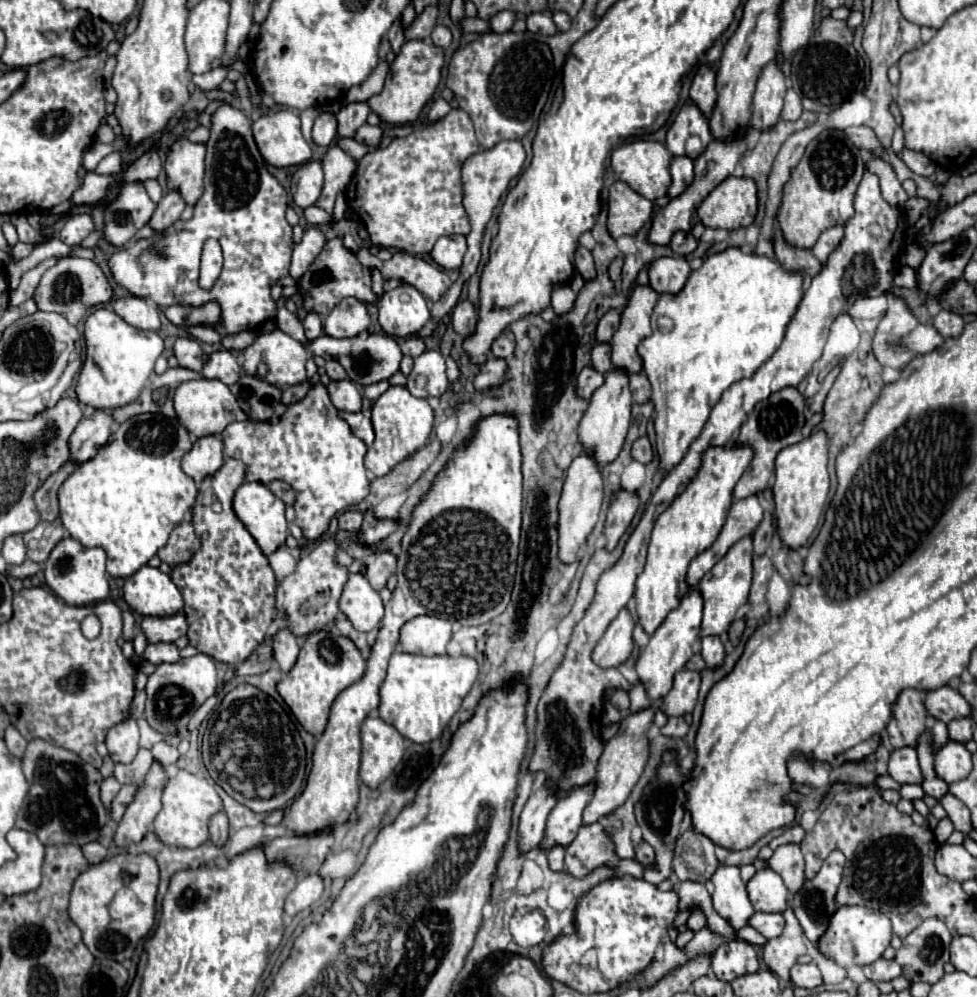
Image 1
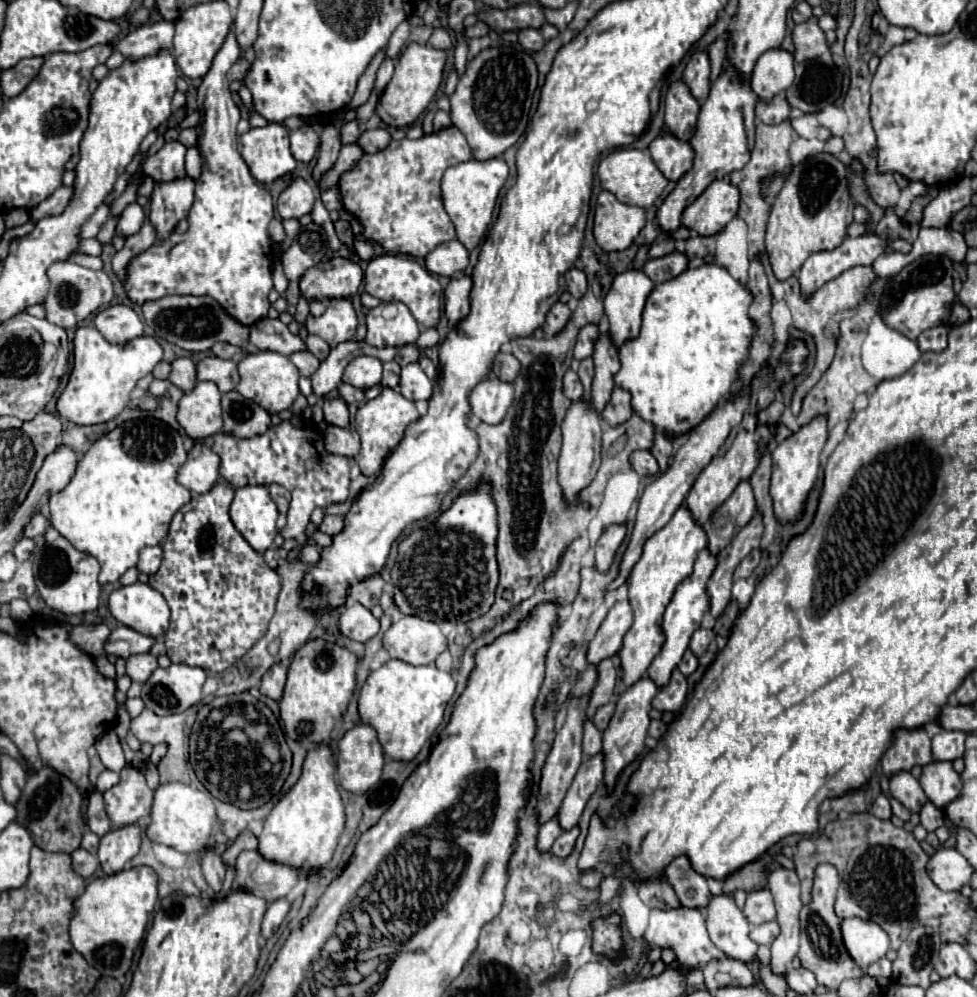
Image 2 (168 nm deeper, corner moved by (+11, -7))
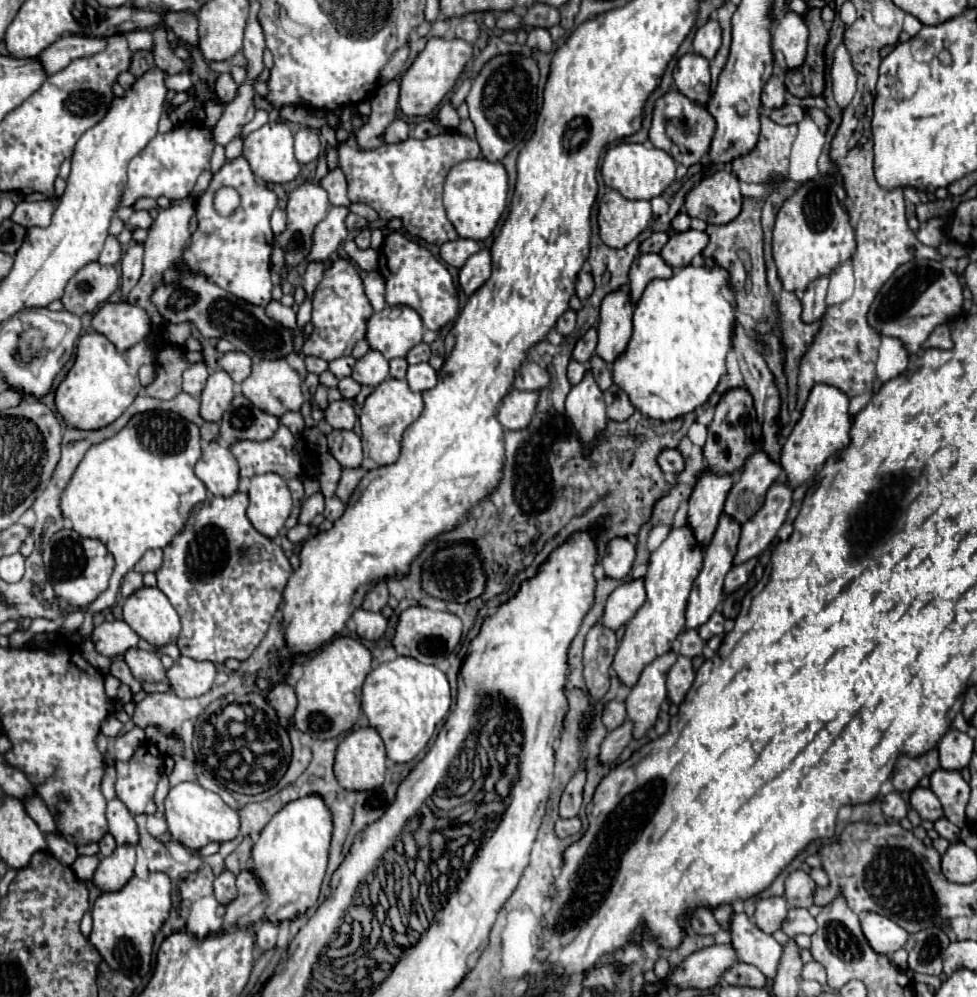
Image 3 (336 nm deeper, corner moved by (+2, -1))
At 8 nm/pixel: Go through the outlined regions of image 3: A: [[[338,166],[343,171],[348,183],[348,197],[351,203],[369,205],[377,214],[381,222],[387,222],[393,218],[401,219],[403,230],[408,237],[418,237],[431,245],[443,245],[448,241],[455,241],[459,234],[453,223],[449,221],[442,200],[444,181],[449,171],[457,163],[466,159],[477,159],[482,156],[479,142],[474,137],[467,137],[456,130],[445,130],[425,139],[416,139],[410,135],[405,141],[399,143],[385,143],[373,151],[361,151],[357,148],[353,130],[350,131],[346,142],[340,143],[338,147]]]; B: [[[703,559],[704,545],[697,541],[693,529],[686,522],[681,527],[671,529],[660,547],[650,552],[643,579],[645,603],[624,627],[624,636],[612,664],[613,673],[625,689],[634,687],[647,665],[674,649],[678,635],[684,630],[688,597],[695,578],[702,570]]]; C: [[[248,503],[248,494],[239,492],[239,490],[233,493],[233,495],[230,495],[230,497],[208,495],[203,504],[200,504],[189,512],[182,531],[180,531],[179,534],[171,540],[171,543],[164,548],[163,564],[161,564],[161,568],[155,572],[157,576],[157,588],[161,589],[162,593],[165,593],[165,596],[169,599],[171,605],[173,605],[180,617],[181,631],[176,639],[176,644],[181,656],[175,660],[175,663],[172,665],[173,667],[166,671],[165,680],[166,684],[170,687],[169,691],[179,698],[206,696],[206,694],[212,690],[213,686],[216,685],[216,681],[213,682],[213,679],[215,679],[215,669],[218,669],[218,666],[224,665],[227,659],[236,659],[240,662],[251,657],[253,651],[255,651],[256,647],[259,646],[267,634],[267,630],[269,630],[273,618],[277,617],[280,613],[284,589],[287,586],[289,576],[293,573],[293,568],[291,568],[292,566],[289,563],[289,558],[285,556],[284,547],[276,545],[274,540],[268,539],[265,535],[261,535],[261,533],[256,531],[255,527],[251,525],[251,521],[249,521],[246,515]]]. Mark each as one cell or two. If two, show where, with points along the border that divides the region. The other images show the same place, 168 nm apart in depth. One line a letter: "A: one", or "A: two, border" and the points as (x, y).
A: one
B: one
C: two, border (181, 656), (188, 656), (194, 660), (210, 660), (217, 666)

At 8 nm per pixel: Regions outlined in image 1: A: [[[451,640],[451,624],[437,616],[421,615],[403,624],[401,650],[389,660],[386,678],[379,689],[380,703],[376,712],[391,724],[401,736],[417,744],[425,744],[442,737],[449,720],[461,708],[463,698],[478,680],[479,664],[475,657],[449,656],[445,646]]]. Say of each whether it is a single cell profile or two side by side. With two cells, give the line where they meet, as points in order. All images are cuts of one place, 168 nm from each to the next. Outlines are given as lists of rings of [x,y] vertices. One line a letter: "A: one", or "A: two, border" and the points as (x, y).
A: two, border (403, 652), (423, 655), (445, 654)

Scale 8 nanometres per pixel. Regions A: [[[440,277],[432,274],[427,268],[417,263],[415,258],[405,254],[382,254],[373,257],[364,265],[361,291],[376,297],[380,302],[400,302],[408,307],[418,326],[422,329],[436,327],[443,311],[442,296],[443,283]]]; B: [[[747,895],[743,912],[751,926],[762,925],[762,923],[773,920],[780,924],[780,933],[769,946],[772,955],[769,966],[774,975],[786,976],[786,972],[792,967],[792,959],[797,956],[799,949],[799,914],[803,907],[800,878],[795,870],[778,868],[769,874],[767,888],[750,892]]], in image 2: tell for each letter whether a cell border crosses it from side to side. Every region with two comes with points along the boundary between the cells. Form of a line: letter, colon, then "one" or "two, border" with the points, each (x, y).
A: one
B: two, border (766, 888), (771, 892), (773, 898), (776, 912), (775, 920)

